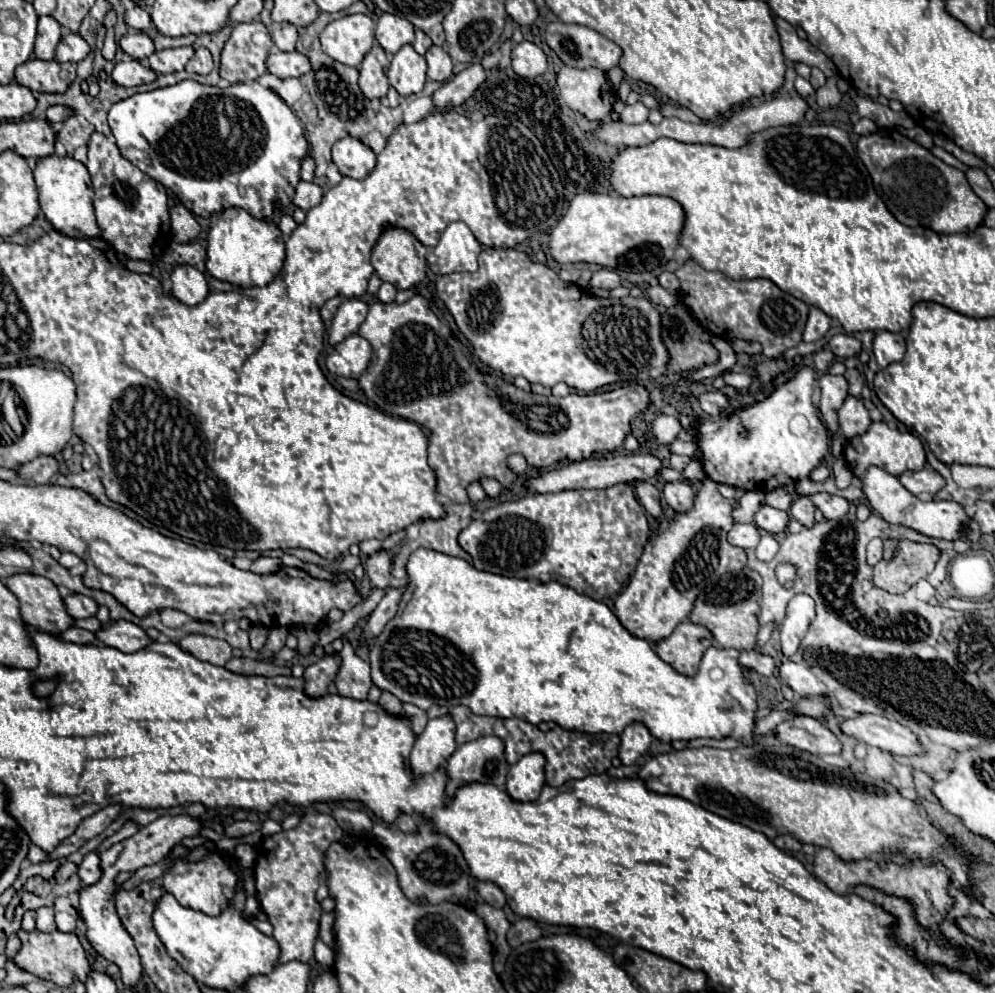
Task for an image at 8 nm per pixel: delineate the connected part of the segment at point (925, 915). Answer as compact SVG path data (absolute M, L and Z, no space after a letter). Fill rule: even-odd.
M819 848L815 854L815 862L813 862L813 874L817 880L821 880L827 888L831 888L837 894L847 894L849 890L853 890L859 884L865 886L873 886L889 896L897 896L907 900L913 906L915 918L919 922L919 926L923 930L927 930L933 940L941 946L945 944L945 936L941 934L941 922L945 920L947 912L951 910L951 906L955 904L955 898L949 894L949 886L951 880L949 876L939 868L939 866L925 866L915 862L913 868L907 866L897 866L893 862L885 862L885 864L877 864L873 860L857 860L857 862L845 862L839 860L839 856L835 856L831 850L827 848Z

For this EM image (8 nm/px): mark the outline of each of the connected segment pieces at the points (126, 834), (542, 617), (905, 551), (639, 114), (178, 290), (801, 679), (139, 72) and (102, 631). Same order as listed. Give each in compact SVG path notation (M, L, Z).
M128 820L117 833L102 842L102 844L97 849L97 852L101 853L113 844L133 836L138 831L138 829L139 827L137 824L135 824L135 822Z
M419 548L409 556L407 564L409 574L409 588L405 590L399 612L393 620L389 620L383 628L383 632L377 636L373 648L371 648L371 678L373 684L381 690L387 690L395 694L401 702L411 702L423 710L429 710L433 704L441 704L447 708L453 706L467 706L475 714L485 716L497 716L497 718L521 718L529 724L539 722L555 722L565 730L581 730L581 732L613 732L621 734L625 726L633 722L641 722L647 726L651 736L655 736L661 742L673 742L673 740L693 740L693 738L735 738L741 744L753 744L755 742L755 712L757 712L757 690L753 684L745 680L745 668L739 664L739 650L735 648L719 648L709 646L699 662L699 670L695 676L685 676L677 672L671 664L663 662L657 652L653 650L651 642L633 636L623 624L617 620L617 616L609 610L607 604L597 602L585 594L577 594L573 588L559 584L559 582L537 582L537 580L521 580L521 578L507 578L497 576L491 572L475 570L469 562L453 556L445 556L441 552L429 552L425 548Z
M899 540L897 554L889 562L881 560L873 566L873 582L891 594L903 594L933 572L939 554L933 544Z
M637 102L633 106L625 106L625 110L621 112L621 120L625 124L641 124L641 122L647 122L647 116L649 116L649 110Z
M187 264L175 266L171 274L171 282L173 282L171 294L189 306L203 302L205 296L209 294L209 284L207 284L205 274Z
M783 662L779 666L779 676L781 680L791 686L799 696L819 696L819 694L827 694L825 684L803 664L797 662Z
M139 60L117 62L113 70L113 80L117 80L117 84L121 86L141 86L141 84L153 82L155 78L157 74Z
M111 620L103 628L99 628L95 632L95 636L105 646L117 648L121 652L137 652L137 650L151 644L145 630L133 622L127 622L127 620Z

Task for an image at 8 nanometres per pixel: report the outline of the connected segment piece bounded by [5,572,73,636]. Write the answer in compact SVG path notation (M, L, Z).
M21 572L9 576L5 584L19 600L21 618L27 624L55 636L73 624L73 618L65 612L65 604L61 604L63 598L57 586L49 578Z

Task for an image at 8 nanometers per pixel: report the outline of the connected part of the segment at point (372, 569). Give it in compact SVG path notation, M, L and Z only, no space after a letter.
M377 550L367 556L365 572L371 580L371 586L389 588L391 584L391 554L387 550Z

